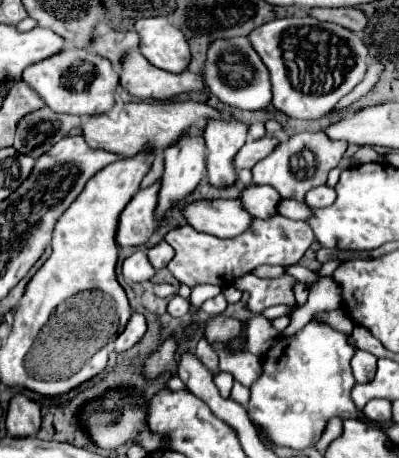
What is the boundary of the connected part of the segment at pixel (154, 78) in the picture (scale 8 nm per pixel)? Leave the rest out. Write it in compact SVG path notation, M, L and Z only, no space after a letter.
M137 49L125 53L121 61L119 83L131 95L141 99L159 99L167 101L185 91L203 89L203 77L191 71L169 73L153 67Z

